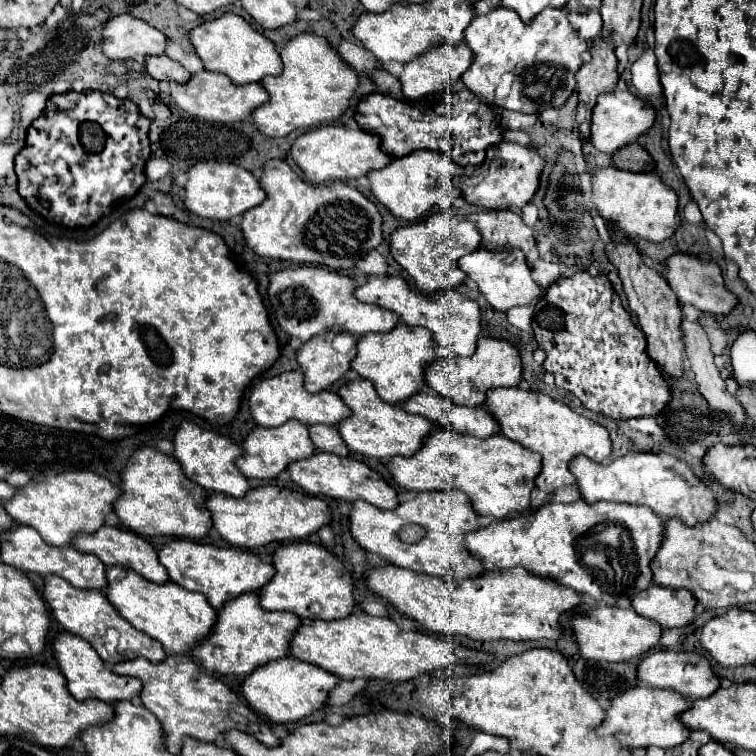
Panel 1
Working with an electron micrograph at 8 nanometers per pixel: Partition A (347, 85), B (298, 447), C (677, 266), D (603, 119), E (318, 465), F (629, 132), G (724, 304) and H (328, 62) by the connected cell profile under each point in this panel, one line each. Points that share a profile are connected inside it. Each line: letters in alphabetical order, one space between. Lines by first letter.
A H
B
C G
D F
E

